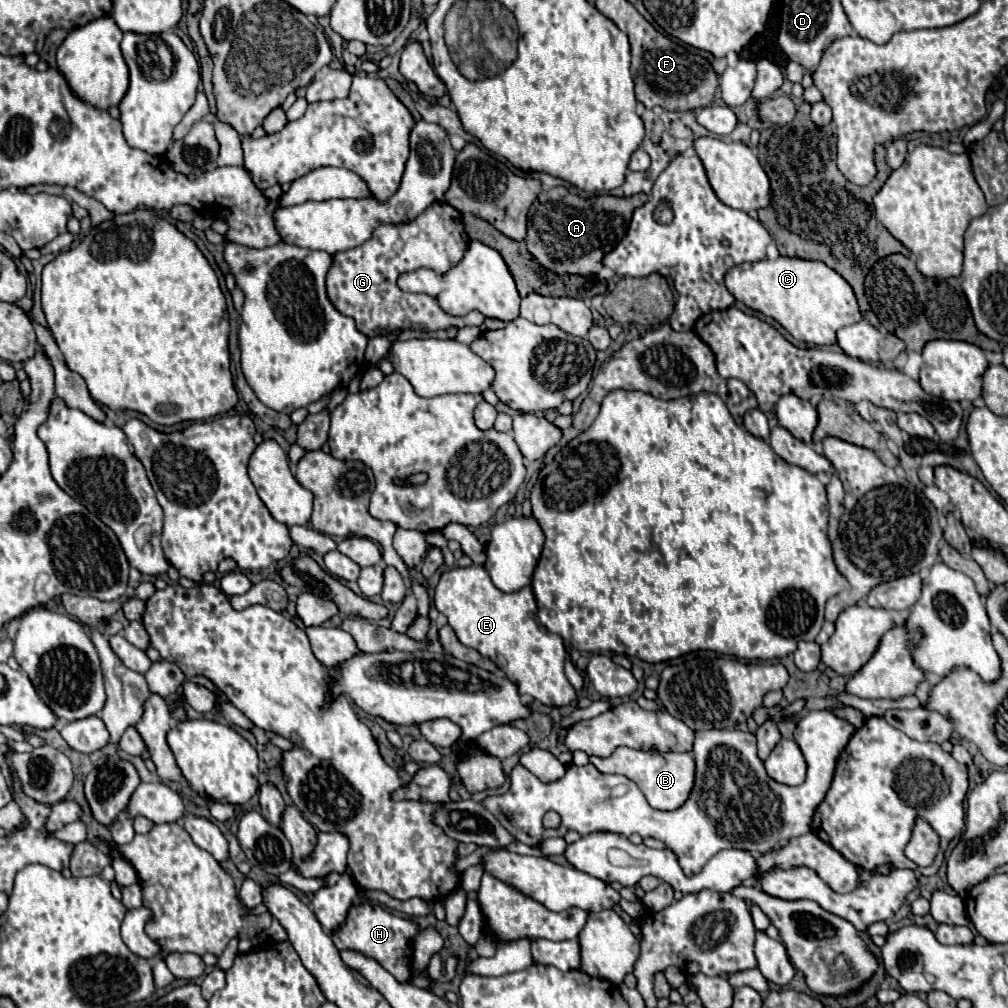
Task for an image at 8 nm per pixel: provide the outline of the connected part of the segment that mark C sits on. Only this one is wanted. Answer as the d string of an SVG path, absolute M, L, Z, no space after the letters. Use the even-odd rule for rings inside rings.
M778 256L776 260L744 262L726 274L726 286L736 300L778 320L794 338L810 344L830 346L836 342L836 330L862 320L850 284L818 260Z

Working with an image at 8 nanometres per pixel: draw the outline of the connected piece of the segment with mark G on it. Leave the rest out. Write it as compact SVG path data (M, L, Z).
M434 202L424 214L404 224L380 224L374 236L358 248L334 254L334 264L326 276L328 298L338 312L352 316L356 326L366 336L378 336L378 332L394 332L398 328L416 330L440 330L450 326L480 326L484 316L478 310L468 312L464 318L450 316L440 308L436 298L428 294L408 294L396 284L398 276L416 268L430 268L436 274L446 274L468 248L468 236L464 238L462 214L446 202Z

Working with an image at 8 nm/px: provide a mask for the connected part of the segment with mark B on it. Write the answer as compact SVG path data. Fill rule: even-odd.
M620 746L608 758L592 756L590 762L604 774L622 774L638 784L648 804L656 810L676 810L690 796L694 784L694 758L690 752L658 752L658 750L634 750Z

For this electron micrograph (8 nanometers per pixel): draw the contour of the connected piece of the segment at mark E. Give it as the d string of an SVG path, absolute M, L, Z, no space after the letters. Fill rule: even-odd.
M454 566L442 572L434 604L448 618L458 640L498 664L520 686L520 694L528 694L546 706L566 706L576 700L576 690L564 674L566 650L562 638L538 626L536 600L530 586L504 594L494 586L484 566Z

